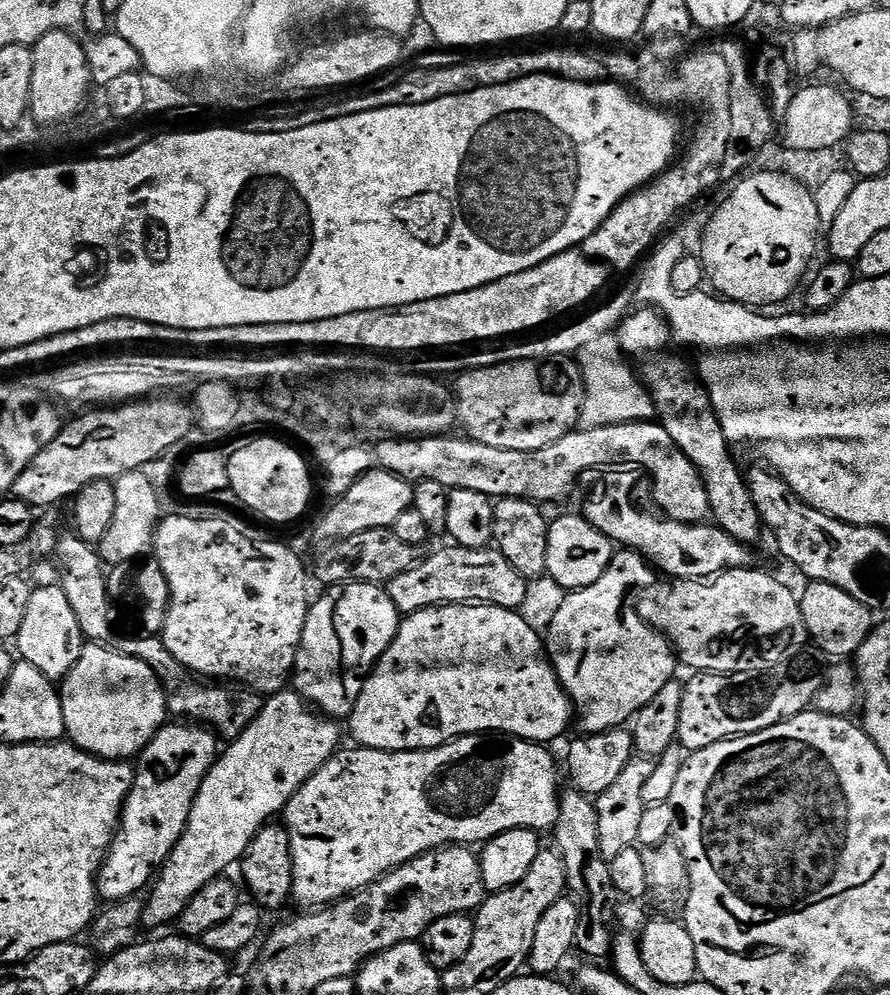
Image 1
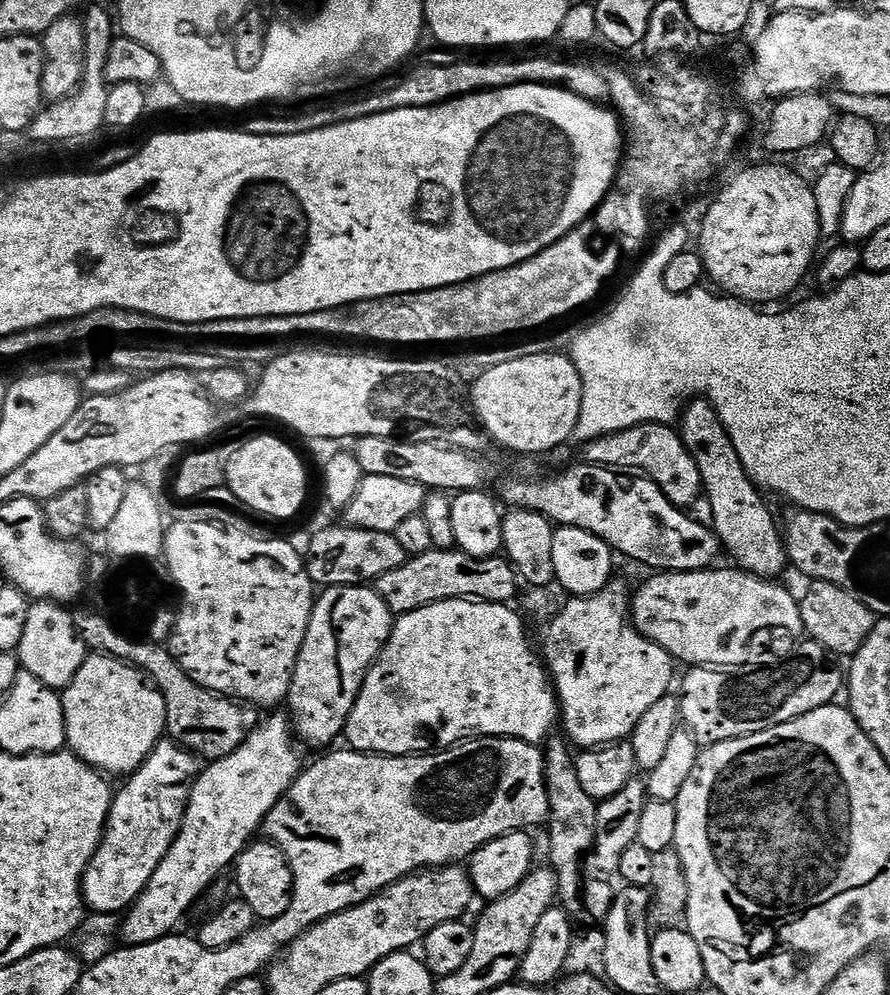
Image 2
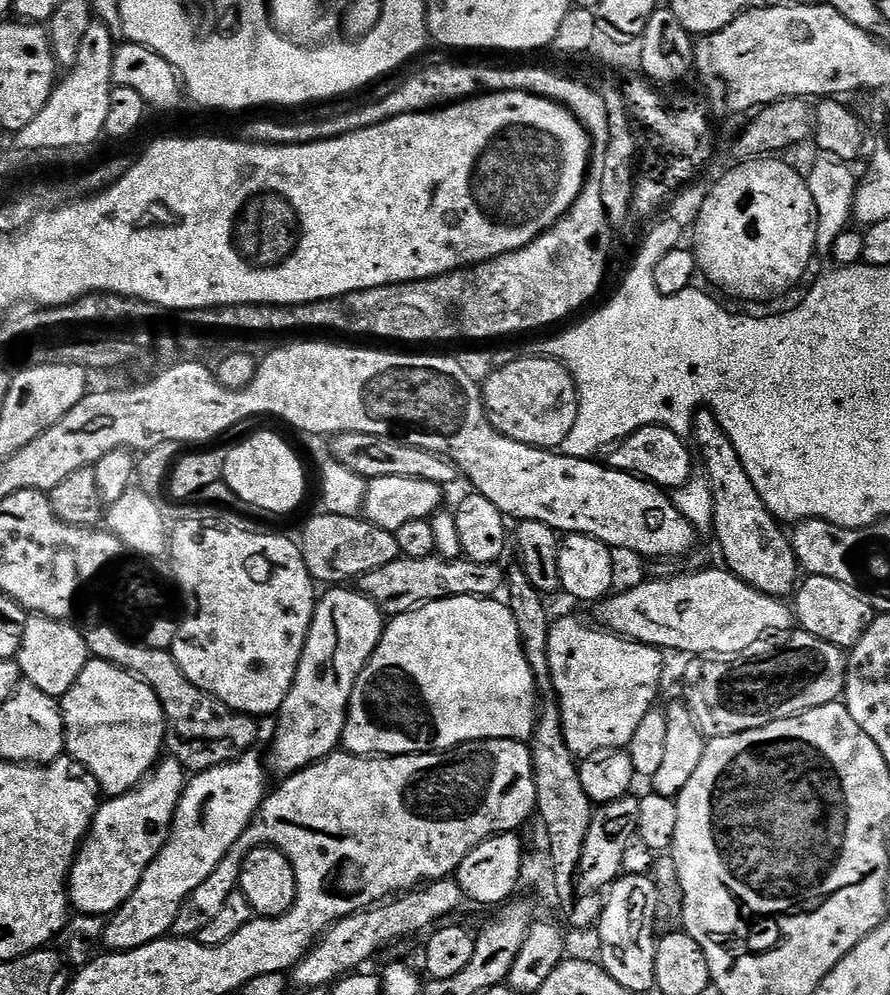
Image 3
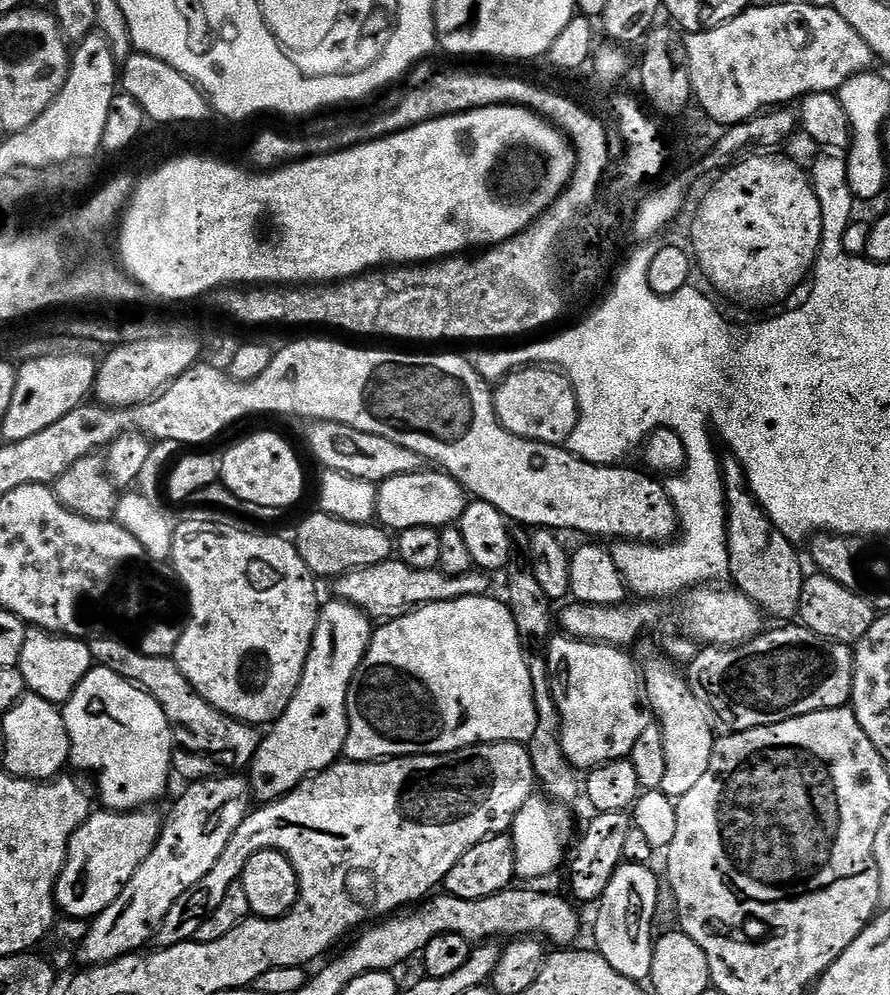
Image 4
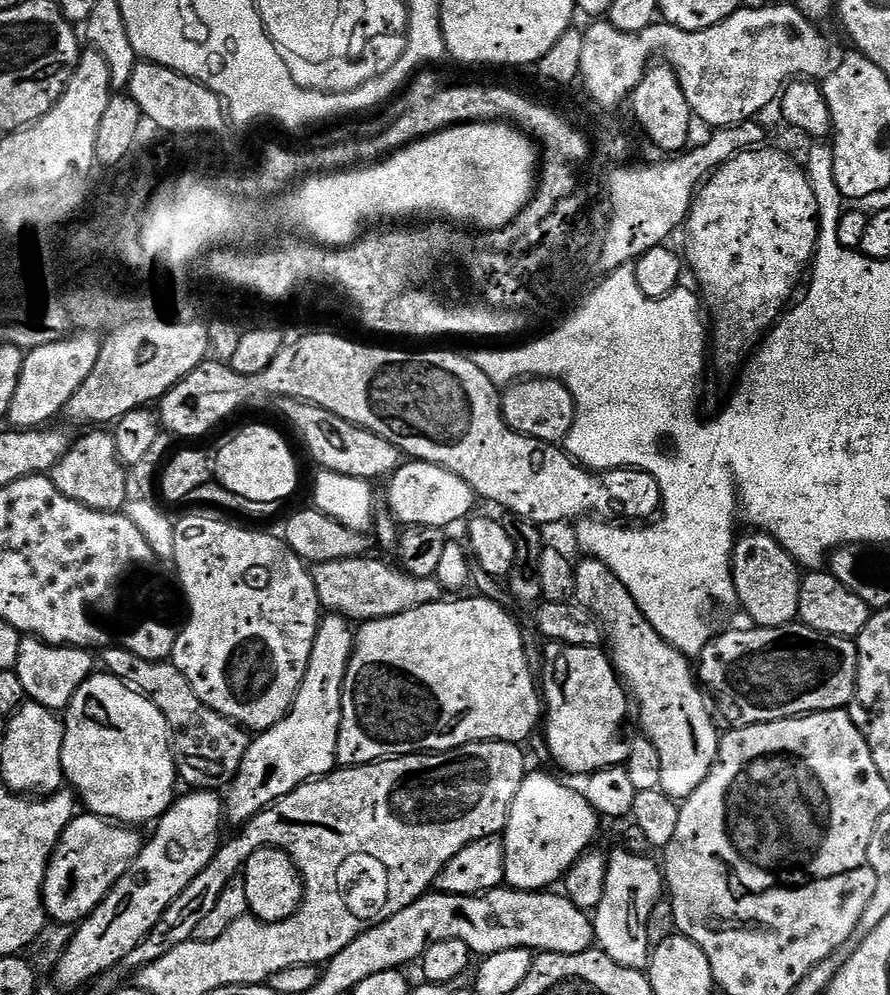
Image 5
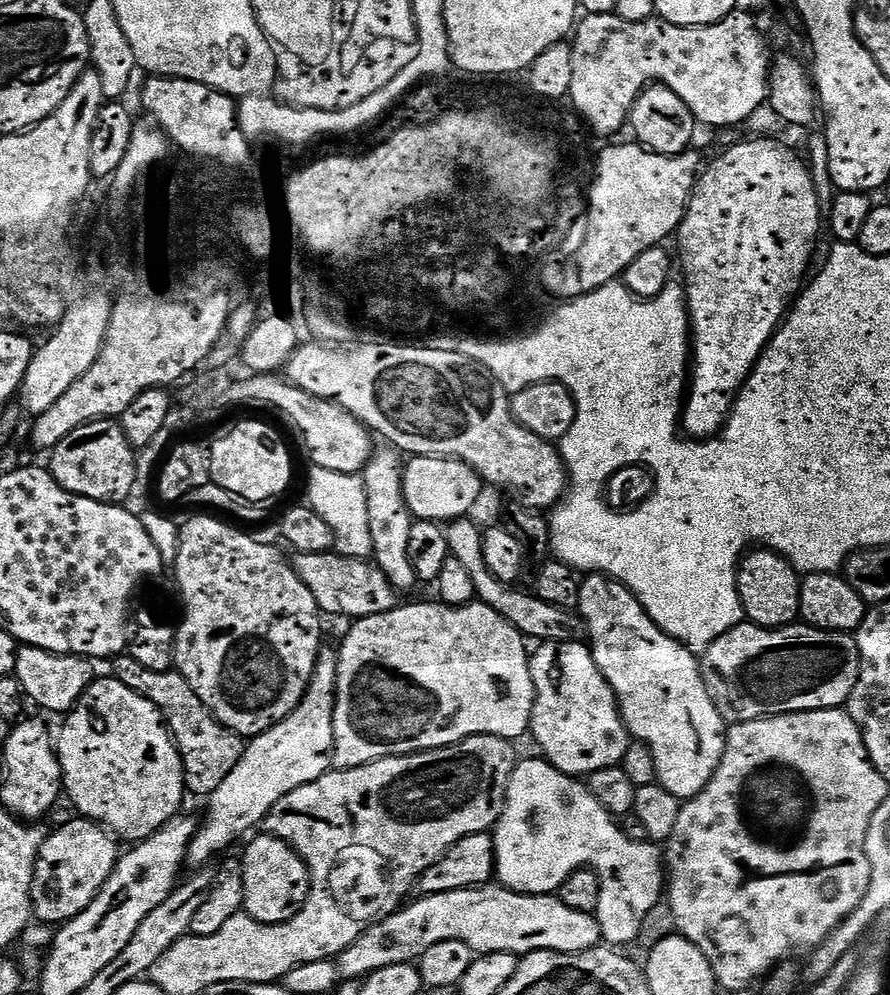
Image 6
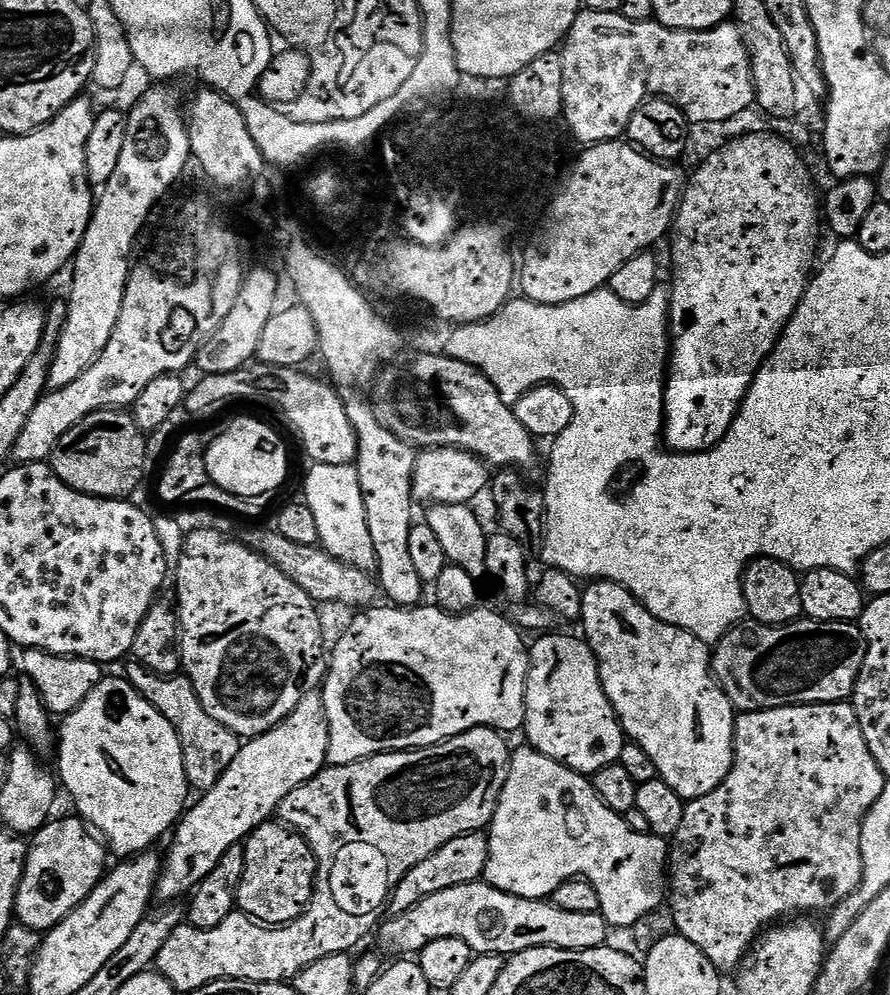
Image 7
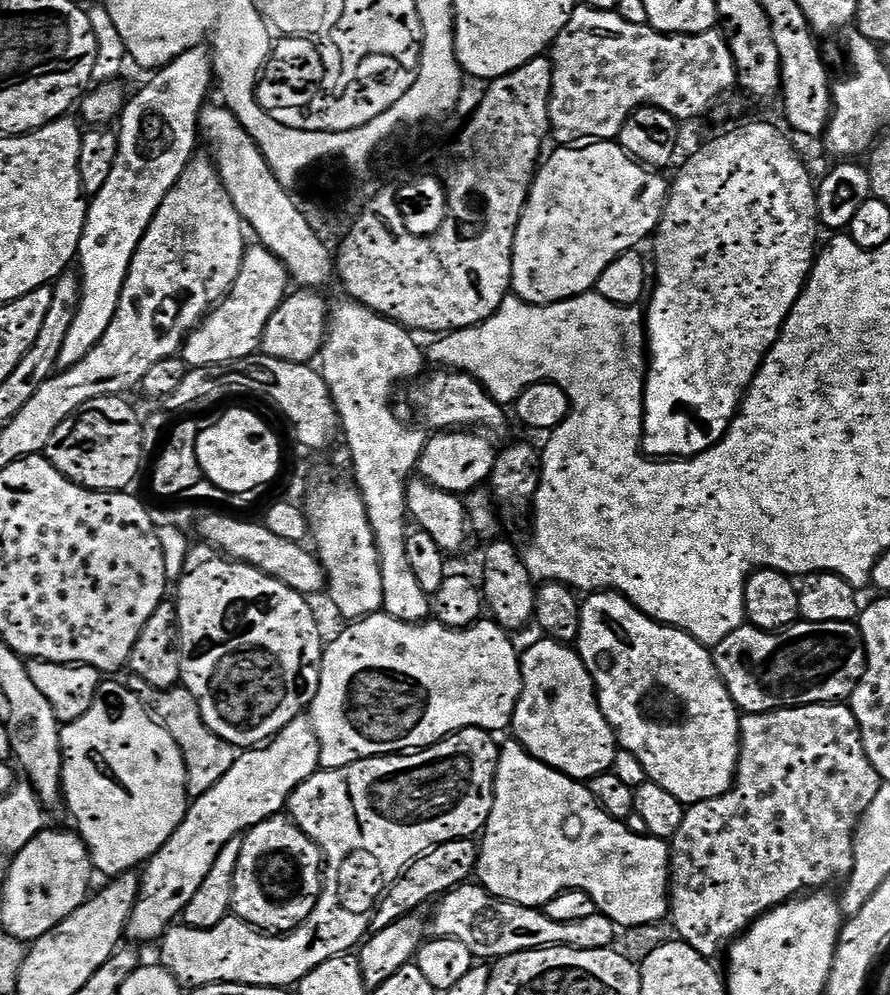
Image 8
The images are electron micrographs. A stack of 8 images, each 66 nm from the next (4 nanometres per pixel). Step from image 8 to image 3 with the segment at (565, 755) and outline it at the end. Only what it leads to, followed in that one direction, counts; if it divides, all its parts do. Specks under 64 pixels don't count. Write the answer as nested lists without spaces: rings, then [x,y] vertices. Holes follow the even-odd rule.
[[[576,616],[557,619],[550,630],[548,647],[566,742],[578,758],[627,749],[646,714],[653,711],[652,703],[664,676],[665,653],[661,649],[591,627],[587,628]]]

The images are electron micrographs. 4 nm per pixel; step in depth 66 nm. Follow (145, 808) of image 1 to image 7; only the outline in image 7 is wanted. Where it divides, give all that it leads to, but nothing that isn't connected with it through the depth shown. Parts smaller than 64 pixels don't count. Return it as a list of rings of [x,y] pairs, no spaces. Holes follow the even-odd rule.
[[[72,816],[65,820],[49,820],[34,833],[28,844],[28,859],[24,861],[24,873],[16,891],[14,916],[19,923],[41,934],[47,934],[55,924],[65,920],[106,875],[105,845],[93,835],[83,819]]]

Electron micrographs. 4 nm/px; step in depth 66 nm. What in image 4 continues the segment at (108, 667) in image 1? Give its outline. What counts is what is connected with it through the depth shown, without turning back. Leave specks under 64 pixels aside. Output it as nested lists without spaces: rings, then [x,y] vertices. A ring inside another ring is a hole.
[[[94,666],[82,678],[74,694],[63,705],[64,721],[68,731],[68,754],[71,767],[96,775],[96,788],[105,809],[114,812],[130,812],[143,809],[156,800],[168,788],[168,775],[173,775],[172,728],[164,713],[164,707],[145,689],[131,684],[126,678]]]

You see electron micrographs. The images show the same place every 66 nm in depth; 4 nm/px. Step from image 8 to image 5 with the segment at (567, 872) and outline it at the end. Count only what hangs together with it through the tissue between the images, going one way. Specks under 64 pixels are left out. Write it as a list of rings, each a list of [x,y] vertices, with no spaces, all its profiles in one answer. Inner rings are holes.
[[[529,771],[525,775],[522,786],[518,786],[518,794],[514,794],[514,802],[508,811],[508,821],[502,833],[504,841],[504,879],[507,887],[517,892],[538,892],[545,887],[548,871],[552,868],[552,860],[571,862],[579,858],[581,852],[587,852],[596,840],[596,831],[602,824],[601,817],[586,802],[583,791],[571,788],[560,780],[555,780],[548,772]],[[618,850],[608,856],[606,894],[594,913],[594,940],[615,964],[643,969],[650,952],[646,922],[650,910],[661,900],[666,885],[661,869],[647,855]]]

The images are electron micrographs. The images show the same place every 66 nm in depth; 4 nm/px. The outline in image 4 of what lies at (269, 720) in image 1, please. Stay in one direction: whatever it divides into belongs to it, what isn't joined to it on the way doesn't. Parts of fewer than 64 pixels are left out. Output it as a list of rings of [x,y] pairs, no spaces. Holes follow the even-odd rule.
[[[224,774],[219,778],[192,782],[187,785],[188,789],[177,798],[172,813],[167,813],[162,834],[158,838],[154,850],[150,850],[146,862],[142,862],[142,866],[138,866],[138,870],[134,870],[134,878],[130,878],[130,882],[126,882],[122,894],[118,894],[118,898],[114,898],[114,902],[110,902],[110,906],[106,906],[106,910],[102,910],[102,914],[95,916],[89,923],[88,933],[81,942],[78,953],[79,959],[85,960],[83,962],[85,965],[108,964],[120,956],[139,953],[145,947],[143,944],[147,940],[149,943],[155,937],[166,914],[170,914],[170,906],[174,906],[174,902],[178,902],[178,898],[182,898],[182,894],[186,890],[190,890],[195,884],[202,882],[202,878],[206,878],[206,874],[210,874],[214,862],[218,862],[218,858],[226,848],[226,842],[230,842],[230,838],[234,838],[234,830],[238,830],[238,826],[250,811],[250,803],[248,804],[248,800],[250,801],[249,781],[245,777],[243,780],[242,777],[234,775],[236,774]]]

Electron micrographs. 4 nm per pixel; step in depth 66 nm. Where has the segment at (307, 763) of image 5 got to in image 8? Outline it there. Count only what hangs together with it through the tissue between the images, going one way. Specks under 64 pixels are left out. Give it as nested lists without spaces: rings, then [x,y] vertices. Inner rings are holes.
[[[308,718],[290,722],[271,740],[241,751],[225,776],[189,803],[188,813],[178,830],[174,830],[167,842],[143,865],[140,895],[132,905],[127,939],[159,941],[183,913],[201,879],[213,875],[224,844],[232,839],[235,841],[248,829],[258,826],[258,822],[283,813],[294,789],[310,779],[320,767],[320,743]]]

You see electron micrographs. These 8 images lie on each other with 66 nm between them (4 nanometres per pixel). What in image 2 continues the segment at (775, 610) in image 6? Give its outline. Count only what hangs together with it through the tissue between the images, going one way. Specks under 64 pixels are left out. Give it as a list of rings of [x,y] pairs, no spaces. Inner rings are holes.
[[[696,398],[683,409],[678,421],[680,443],[698,466],[703,491],[708,492],[708,508],[712,511],[710,527],[720,539],[720,547],[733,565],[742,572],[775,581],[789,567],[788,551],[784,548],[781,525],[776,525],[761,489],[753,484],[734,450],[734,442],[726,426],[718,418],[707,399]]]

